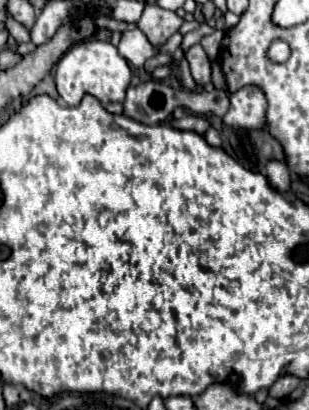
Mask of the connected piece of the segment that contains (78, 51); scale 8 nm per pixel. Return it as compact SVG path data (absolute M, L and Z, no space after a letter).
M85 40L75 44L55 66L55 84L59 96L69 104L75 106L85 94L95 96L101 104L109 102L123 102L125 90L131 82L131 68L125 58L119 56L117 48L111 42L101 40Z

